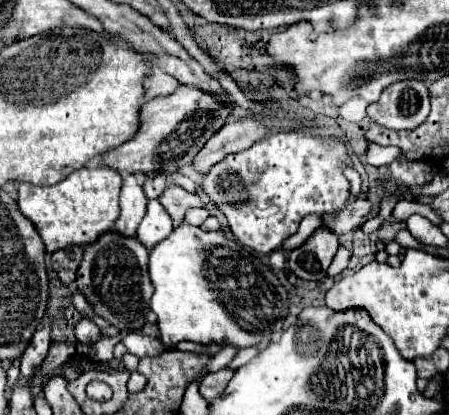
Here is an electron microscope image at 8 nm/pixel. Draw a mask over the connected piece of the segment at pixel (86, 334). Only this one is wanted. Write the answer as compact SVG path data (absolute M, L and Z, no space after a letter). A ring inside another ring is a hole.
M83 318L83 320L75 326L75 336L77 336L77 340L83 342L83 344L95 344L97 340L103 338L101 330L99 330L91 320L87 320L87 318Z

